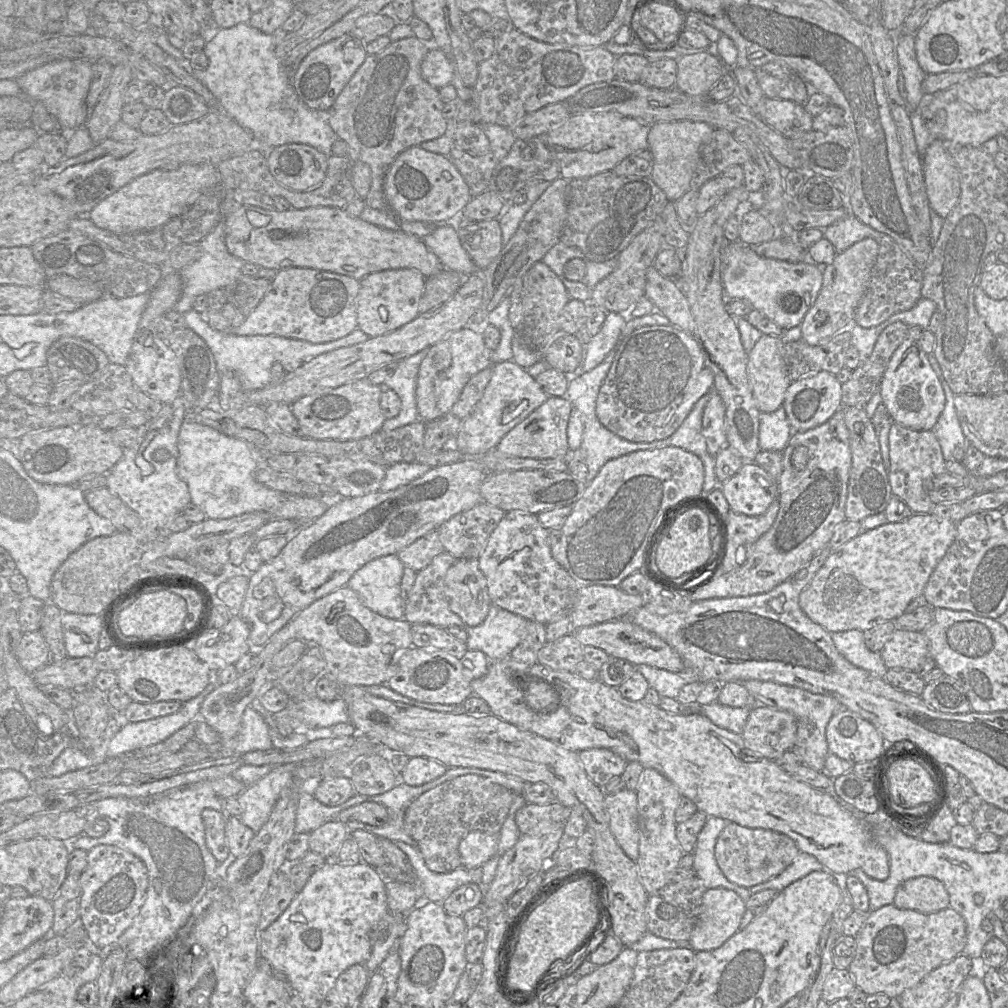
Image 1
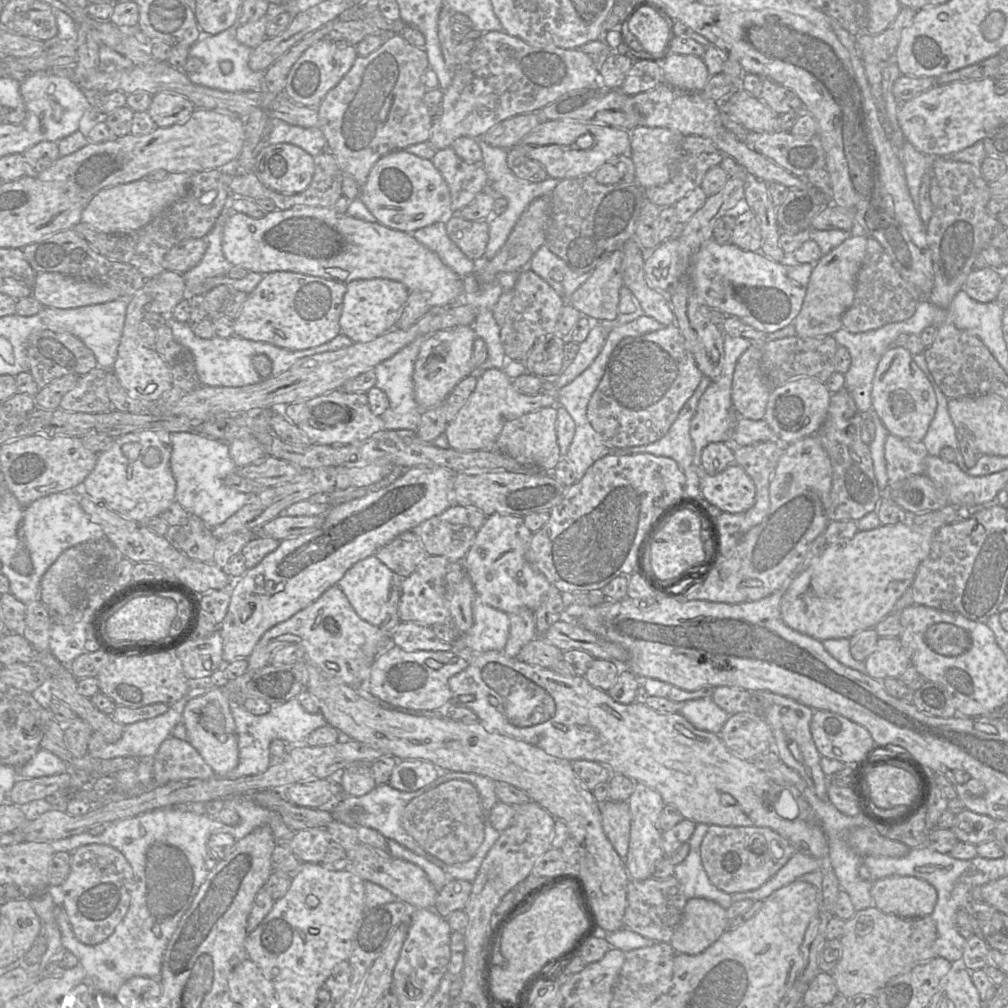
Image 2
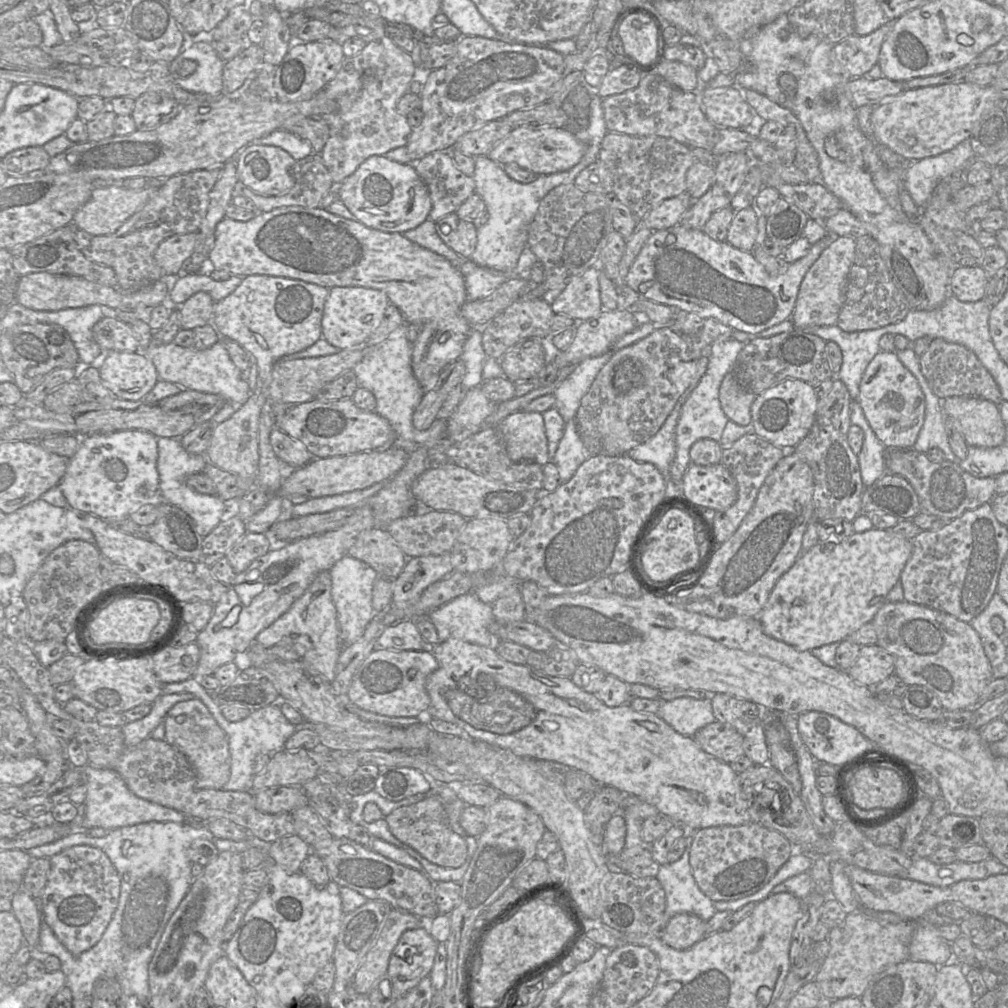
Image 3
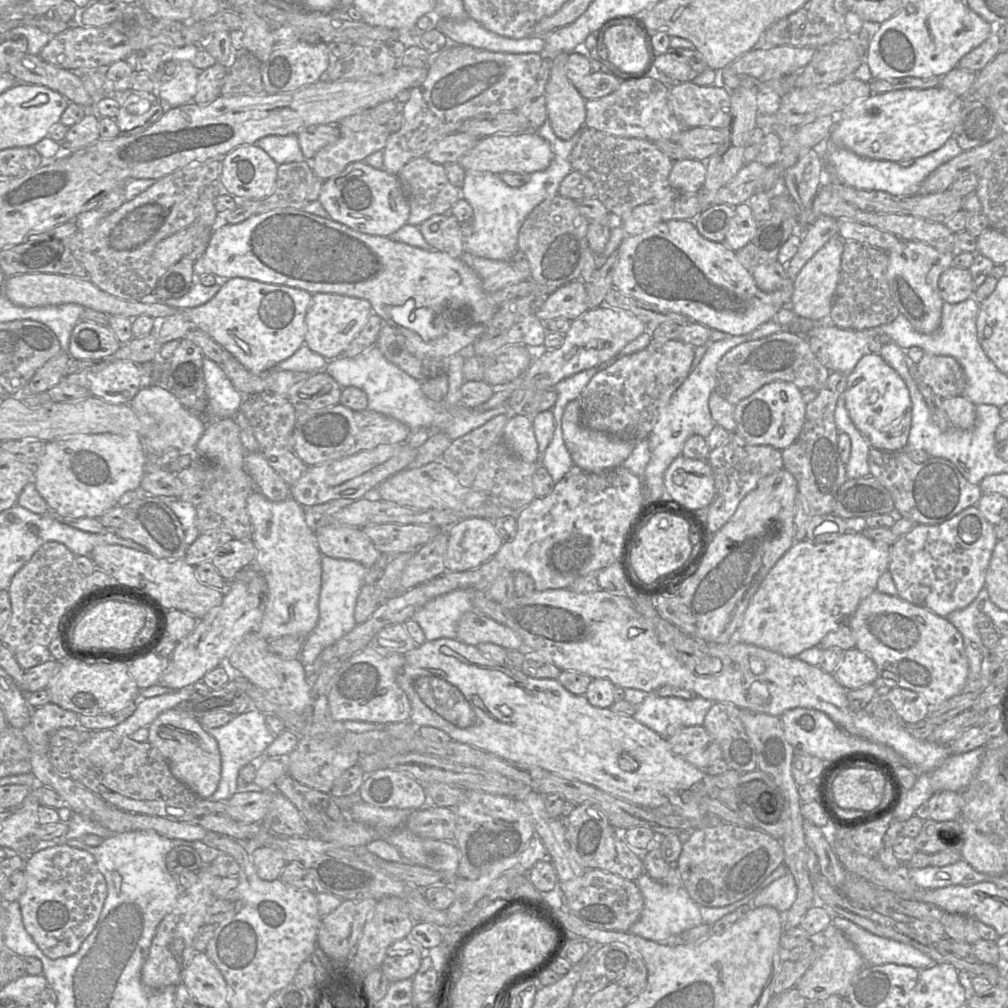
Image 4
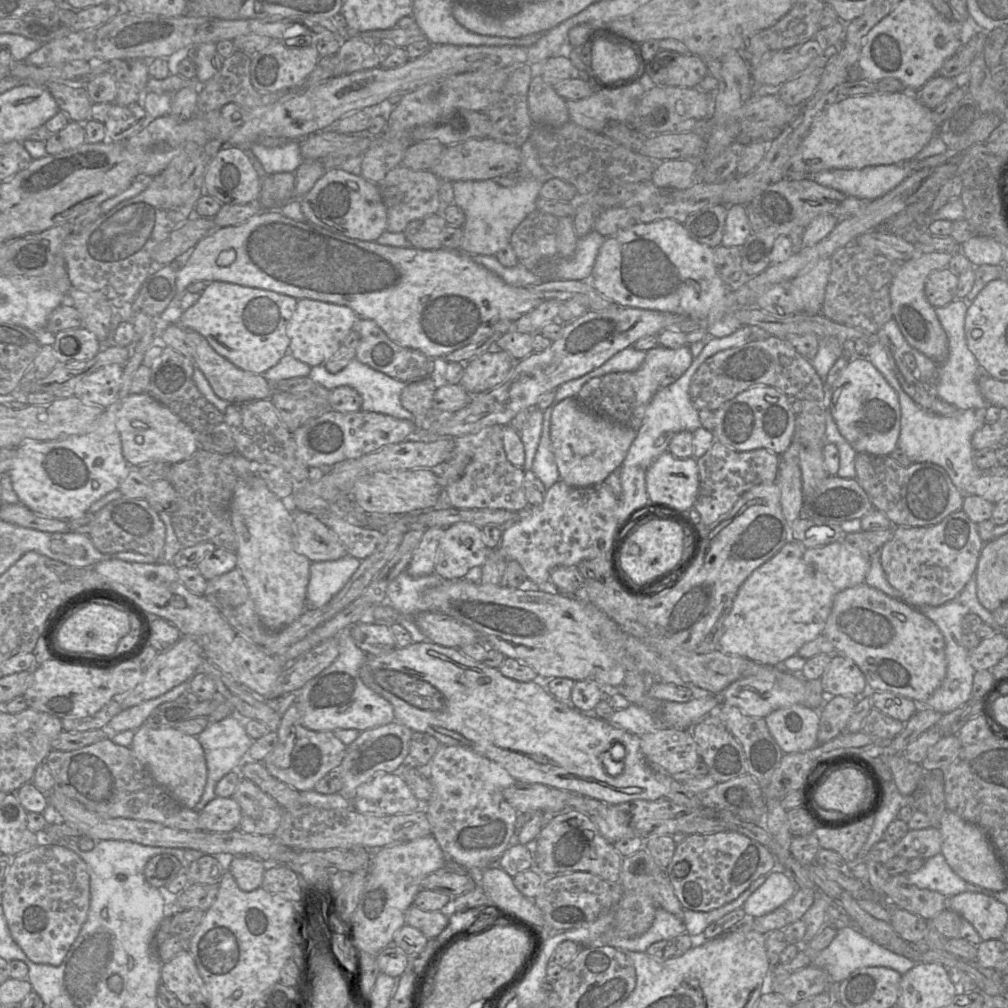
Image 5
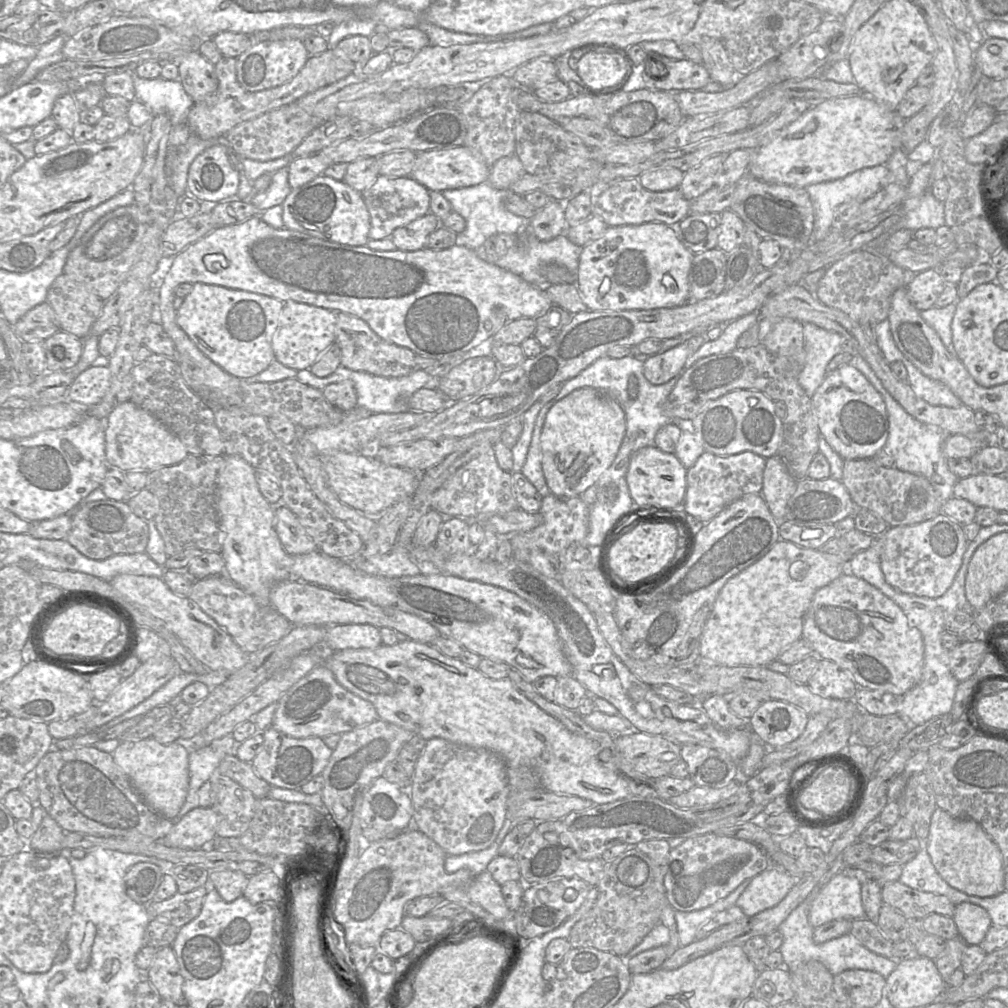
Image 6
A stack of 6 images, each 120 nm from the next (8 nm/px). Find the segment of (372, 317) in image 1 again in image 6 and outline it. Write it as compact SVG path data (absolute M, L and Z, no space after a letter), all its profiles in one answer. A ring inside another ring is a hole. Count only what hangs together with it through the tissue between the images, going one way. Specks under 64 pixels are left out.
M295 301L284 302L272 340L275 360L297 371L309 369L335 343L337 313Z

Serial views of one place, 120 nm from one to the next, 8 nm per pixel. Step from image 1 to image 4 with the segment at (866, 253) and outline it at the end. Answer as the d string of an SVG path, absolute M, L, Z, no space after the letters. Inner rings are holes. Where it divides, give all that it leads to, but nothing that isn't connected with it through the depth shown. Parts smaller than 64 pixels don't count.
M839 236L829 240L801 269L794 280L791 309L801 317L812 320L830 319L830 311L839 282L841 258L845 241Z

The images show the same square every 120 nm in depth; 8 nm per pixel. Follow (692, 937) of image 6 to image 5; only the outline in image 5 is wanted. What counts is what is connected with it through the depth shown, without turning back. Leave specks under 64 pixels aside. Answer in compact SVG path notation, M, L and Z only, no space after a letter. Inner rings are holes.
M765 874L755 880L751 885L734 901L709 912L683 910L683 921L686 933L695 939L703 939L704 930L713 922L727 915L728 913L742 908L744 903L767 879L769 874Z

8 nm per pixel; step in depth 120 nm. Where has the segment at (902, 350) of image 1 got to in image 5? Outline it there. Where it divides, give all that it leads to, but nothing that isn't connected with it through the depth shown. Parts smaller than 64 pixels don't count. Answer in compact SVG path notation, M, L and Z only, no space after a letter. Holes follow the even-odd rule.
M851 359L841 373L840 377L836 380L831 388L828 388L826 386L825 381L825 407L826 410L830 411L840 434L847 440L847 442L857 453L865 452L872 455L889 455L889 453L897 448L897 442L900 435L901 427L901 410L898 395L895 390L888 384L883 375L867 359Z

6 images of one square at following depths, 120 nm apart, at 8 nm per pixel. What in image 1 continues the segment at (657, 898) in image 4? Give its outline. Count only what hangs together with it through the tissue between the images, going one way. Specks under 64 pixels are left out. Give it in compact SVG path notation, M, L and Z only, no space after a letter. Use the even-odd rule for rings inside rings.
M708 817L697 838L694 849L693 870L707 889L725 888L733 890L746 902L752 893L747 888L729 881L721 871L715 858L717 838L729 823L731 821L721 817Z

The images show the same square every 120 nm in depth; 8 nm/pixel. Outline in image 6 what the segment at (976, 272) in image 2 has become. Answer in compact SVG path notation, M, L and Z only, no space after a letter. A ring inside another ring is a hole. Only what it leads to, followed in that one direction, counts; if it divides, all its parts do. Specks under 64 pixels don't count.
M938 269L924 270L910 276L906 286L908 297L919 311L928 310L934 306L945 284Z

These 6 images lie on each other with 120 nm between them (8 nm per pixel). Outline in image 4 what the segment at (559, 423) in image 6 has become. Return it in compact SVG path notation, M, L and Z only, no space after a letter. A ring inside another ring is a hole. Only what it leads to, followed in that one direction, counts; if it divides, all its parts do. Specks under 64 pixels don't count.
M578 399L570 401L562 416L562 435L573 464L587 472L601 472L621 465L631 454L634 443L604 432L593 430L582 422Z

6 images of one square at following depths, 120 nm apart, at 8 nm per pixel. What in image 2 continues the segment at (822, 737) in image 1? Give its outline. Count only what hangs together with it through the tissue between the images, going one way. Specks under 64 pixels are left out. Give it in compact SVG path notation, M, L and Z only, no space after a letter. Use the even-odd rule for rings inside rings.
M762 690L758 693L761 702L761 714L769 724L773 734L773 750L778 754L781 762L796 770L819 798L826 798L828 787L827 776L823 772L820 760L821 754L813 741L810 722L814 709L795 701L792 698Z

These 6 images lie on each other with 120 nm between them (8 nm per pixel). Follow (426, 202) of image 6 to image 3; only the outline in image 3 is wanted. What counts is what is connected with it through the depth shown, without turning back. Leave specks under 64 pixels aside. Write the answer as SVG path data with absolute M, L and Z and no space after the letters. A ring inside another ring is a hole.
M447 150L435 151L410 163L428 188L432 202L428 219L433 222L455 213L467 198L475 193L476 185L473 177L465 175L455 166L451 154Z

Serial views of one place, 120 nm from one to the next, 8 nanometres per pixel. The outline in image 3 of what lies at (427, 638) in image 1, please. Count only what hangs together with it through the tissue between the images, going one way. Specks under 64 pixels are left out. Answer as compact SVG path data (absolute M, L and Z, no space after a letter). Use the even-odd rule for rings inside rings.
M407 620L387 626L377 641L376 649L432 652L434 647L421 636L415 620Z

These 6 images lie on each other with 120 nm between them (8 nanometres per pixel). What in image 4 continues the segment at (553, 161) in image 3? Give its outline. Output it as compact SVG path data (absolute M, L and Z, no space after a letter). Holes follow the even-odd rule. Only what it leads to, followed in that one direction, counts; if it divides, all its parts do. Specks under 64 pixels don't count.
M523 131L516 134L496 134L480 138L478 143L457 163L465 171L485 171L498 175L506 172L531 174L547 168L553 157L550 144L536 131Z

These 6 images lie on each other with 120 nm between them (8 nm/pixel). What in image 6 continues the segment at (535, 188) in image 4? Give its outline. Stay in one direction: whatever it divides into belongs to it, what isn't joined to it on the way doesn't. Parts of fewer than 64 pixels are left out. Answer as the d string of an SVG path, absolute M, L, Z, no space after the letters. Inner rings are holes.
M487 181L473 186L442 191L452 211L460 214L466 222L464 230L457 235L457 245L476 251L489 237L495 234L515 234L525 226L529 220L509 212L504 206L504 198L509 191L509 189L496 189Z

